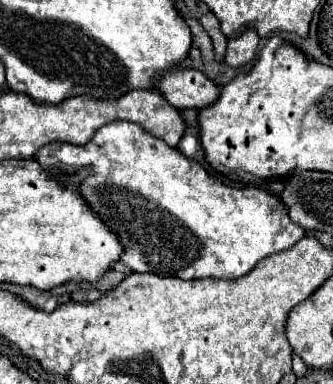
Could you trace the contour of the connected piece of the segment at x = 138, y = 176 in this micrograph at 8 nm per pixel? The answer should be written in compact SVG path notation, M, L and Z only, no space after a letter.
M112 122L102 126L94 138L84 146L48 144L36 152L36 160L56 172L74 174L90 166L90 176L82 182L80 192L94 212L106 218L106 224L120 236L126 252L122 264L132 272L150 272L158 276L178 276L182 280L194 278L222 278L236 280L270 254L290 250L306 236L306 230L290 222L282 200L262 188L232 188L216 176L208 174L198 162L188 160L176 148L170 148L160 138L146 134L138 124Z

